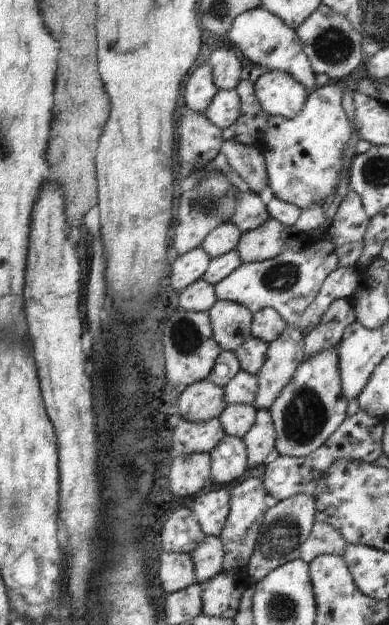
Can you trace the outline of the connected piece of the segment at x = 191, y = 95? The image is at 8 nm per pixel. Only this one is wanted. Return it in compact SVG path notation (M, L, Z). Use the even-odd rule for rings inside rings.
M208 62L197 67L189 75L189 79L185 81L185 87L183 87L185 101L187 101L189 109L197 111L201 115L207 111L207 107L211 105L211 101L217 95L218 90L218 87L213 83L213 72Z

